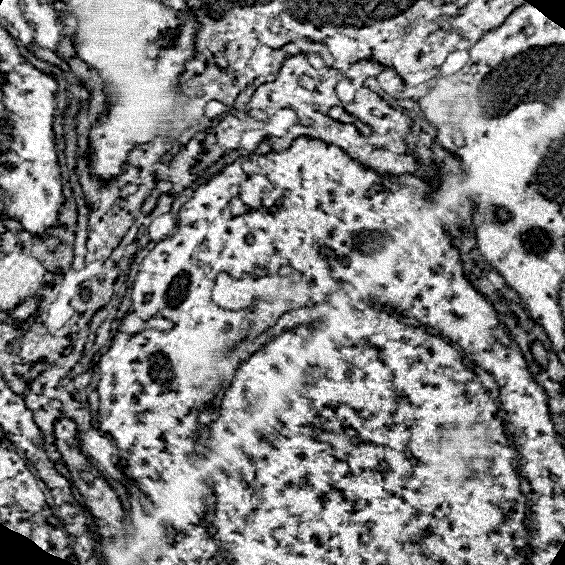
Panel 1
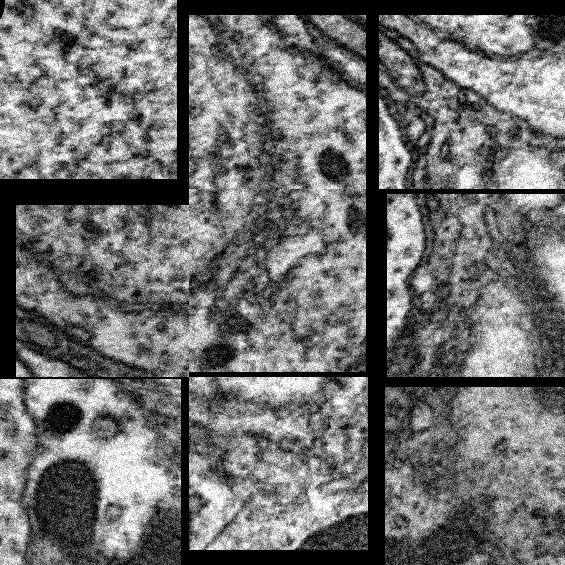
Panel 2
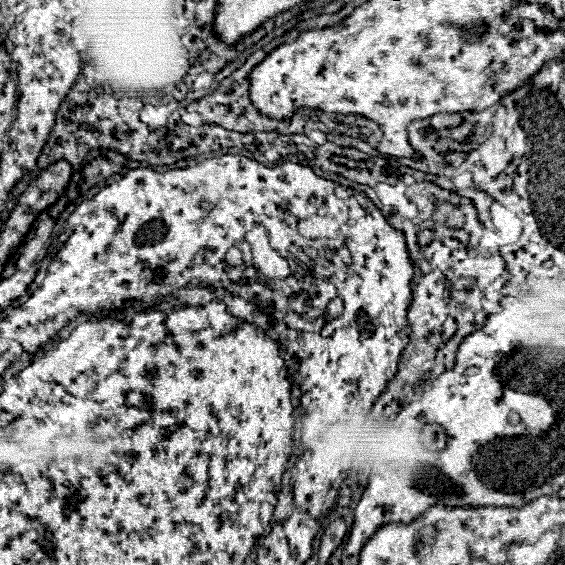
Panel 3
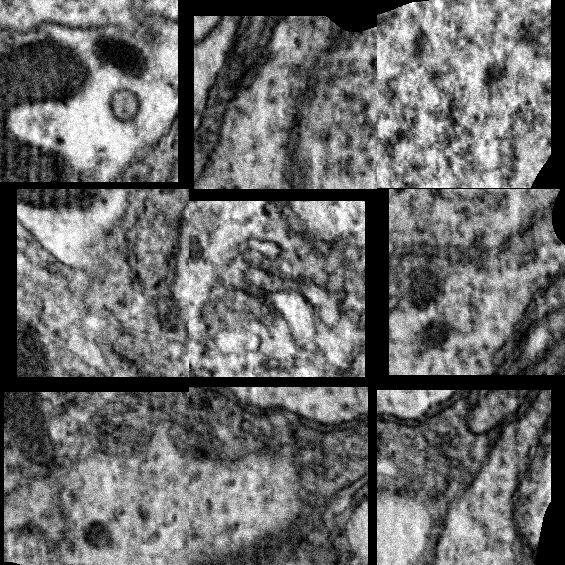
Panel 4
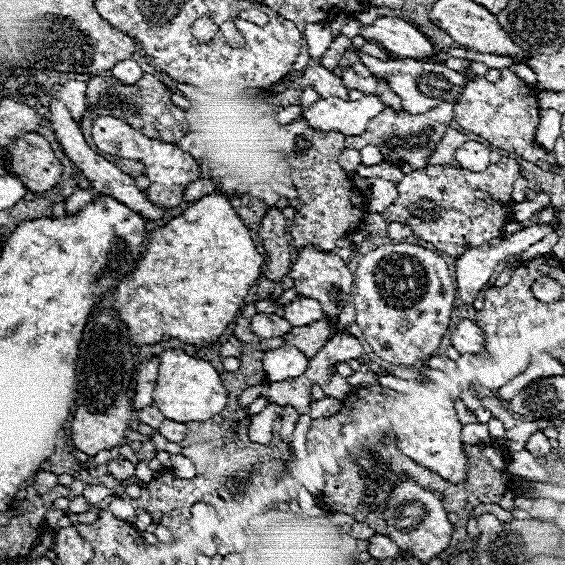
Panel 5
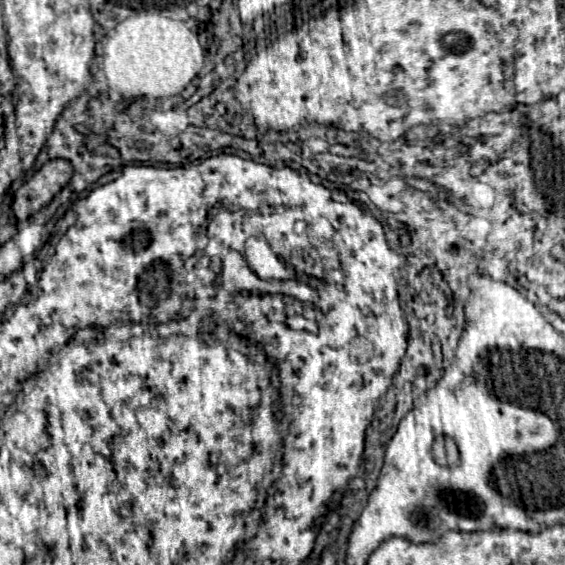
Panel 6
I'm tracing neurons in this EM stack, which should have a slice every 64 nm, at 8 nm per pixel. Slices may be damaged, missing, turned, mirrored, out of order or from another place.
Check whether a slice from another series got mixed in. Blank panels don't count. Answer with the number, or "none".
5

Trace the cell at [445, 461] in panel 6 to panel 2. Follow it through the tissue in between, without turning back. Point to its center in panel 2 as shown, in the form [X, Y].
[102, 427]

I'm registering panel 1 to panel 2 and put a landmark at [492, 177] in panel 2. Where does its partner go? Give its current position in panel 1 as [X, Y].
[40, 306]

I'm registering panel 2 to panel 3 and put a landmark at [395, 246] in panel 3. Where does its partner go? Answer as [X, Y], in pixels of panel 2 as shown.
[301, 382]

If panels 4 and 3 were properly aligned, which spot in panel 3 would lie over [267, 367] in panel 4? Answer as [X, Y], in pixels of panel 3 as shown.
[287, 203]

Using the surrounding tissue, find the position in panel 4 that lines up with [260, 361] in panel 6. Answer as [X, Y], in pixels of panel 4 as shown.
[304, 213]

